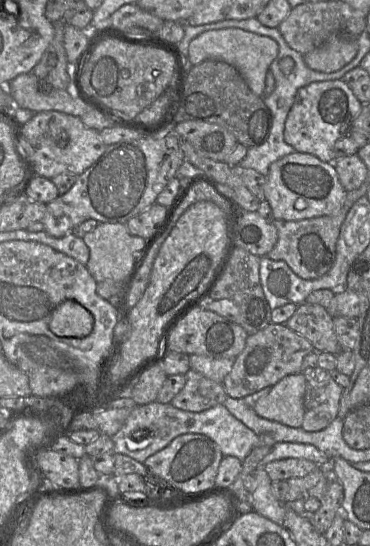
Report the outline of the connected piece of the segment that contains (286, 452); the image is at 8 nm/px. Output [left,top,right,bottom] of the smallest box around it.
[259,441,332,468]

